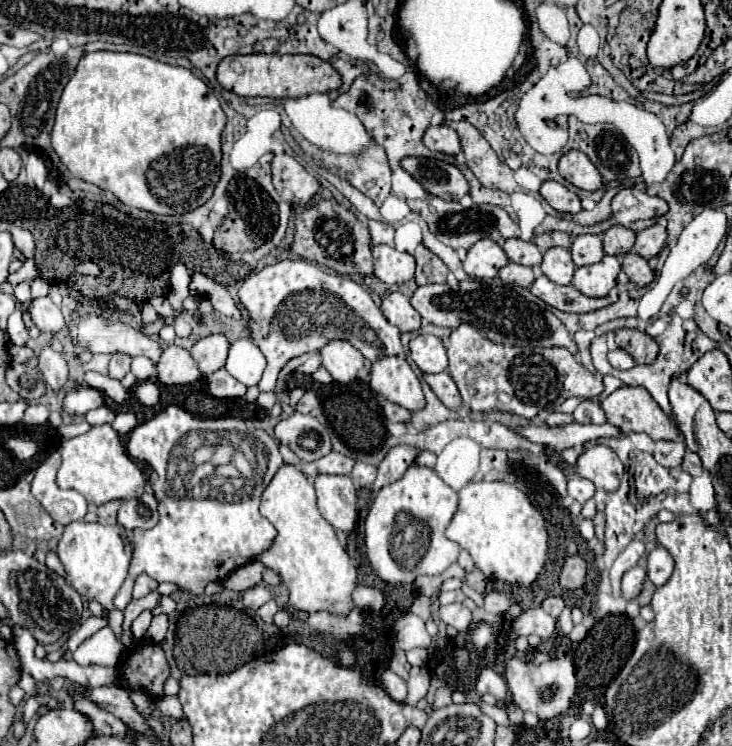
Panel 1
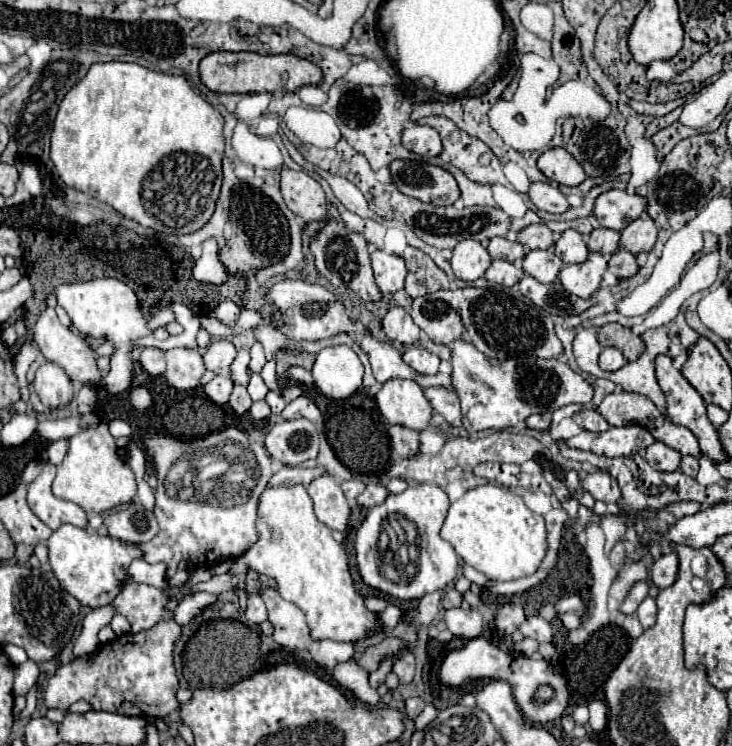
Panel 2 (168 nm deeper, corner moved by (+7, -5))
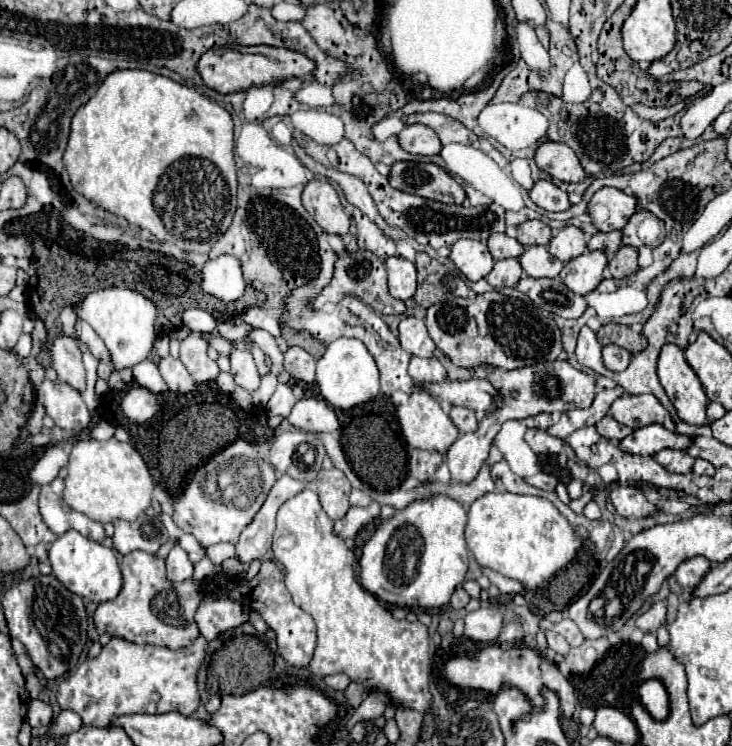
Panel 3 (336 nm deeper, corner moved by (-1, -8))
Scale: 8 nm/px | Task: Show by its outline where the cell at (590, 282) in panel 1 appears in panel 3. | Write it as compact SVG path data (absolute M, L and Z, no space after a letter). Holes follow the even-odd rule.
M584 252L582 256L564 264L560 278L574 294L586 296L602 282L602 270L606 268L606 264L608 258L604 252Z

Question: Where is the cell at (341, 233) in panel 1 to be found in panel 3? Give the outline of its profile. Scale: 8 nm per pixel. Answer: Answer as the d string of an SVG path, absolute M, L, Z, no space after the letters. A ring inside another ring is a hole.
M370 250L348 252L342 260L336 260L332 282L314 298L314 302L310 302L310 308L316 310L316 308L320 308L326 302L338 302L346 294L358 296L370 308L374 308L376 312L386 314L386 316L398 316L398 314L404 314L404 310L406 310L406 306L404 306L402 300L396 300L396 298L390 296L388 286L386 286L386 268L384 268L384 262L376 254L370 254Z

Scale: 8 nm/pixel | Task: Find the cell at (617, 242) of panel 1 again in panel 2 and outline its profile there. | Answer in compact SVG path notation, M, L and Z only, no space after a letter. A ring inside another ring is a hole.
M594 229L588 237L588 251L596 251L602 255L612 255L618 251L618 241L620 233L614 229Z

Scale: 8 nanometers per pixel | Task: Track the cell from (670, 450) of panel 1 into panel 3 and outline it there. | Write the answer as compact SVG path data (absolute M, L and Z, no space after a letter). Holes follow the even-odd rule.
M662 450L656 454L656 460L660 466L676 474L692 472L692 464L694 464L694 458L688 456L684 450Z

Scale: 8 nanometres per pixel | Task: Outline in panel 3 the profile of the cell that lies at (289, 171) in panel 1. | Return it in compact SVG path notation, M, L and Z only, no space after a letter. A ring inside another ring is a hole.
M310 180L302 192L302 204L306 212L328 232L346 234L350 228L350 218L344 214L336 190L322 180Z

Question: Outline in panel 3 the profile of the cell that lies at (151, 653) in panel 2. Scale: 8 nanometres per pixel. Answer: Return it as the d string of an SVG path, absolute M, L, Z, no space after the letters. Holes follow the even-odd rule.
M198 636L192 646L166 650L162 646L134 646L124 638L112 638L96 658L86 658L58 686L56 700L60 708L70 708L82 716L88 726L104 728L112 718L124 714L164 714L180 712L190 716L198 704L196 672L206 652L206 638Z

